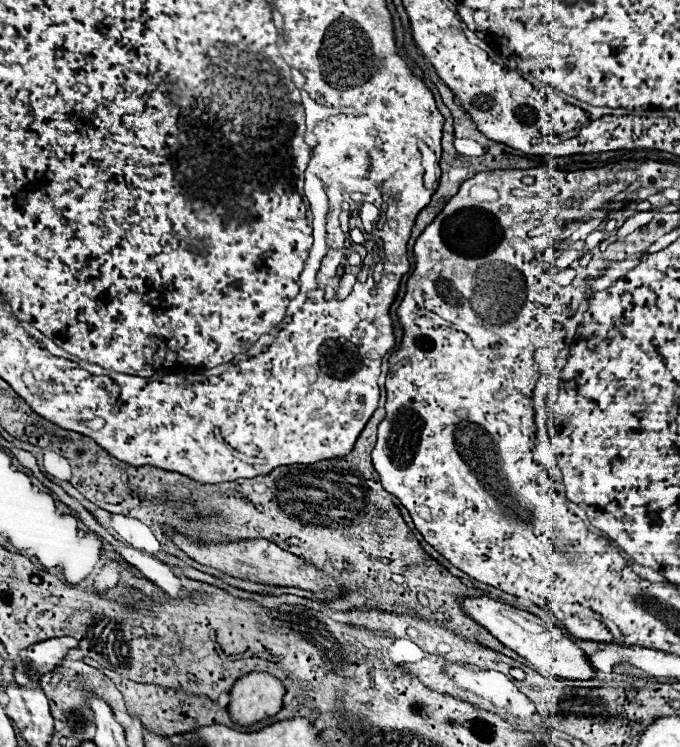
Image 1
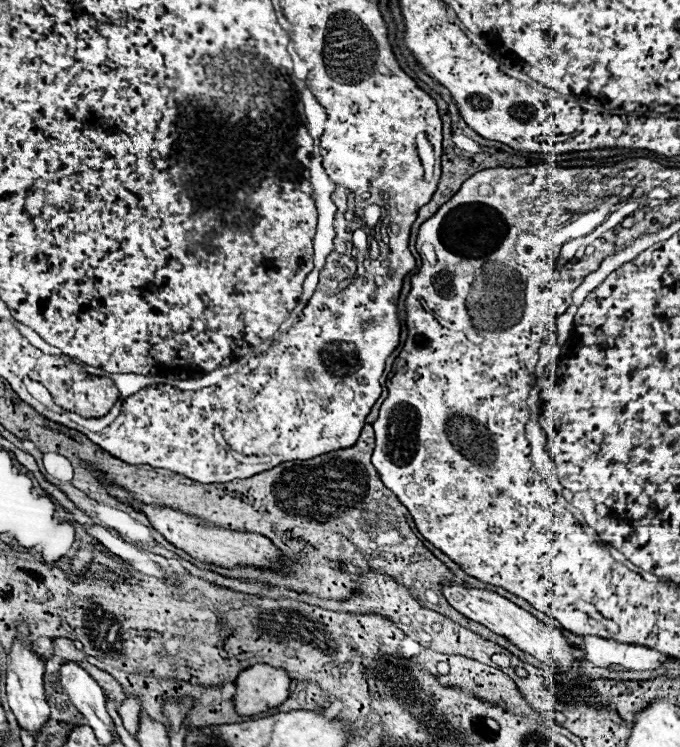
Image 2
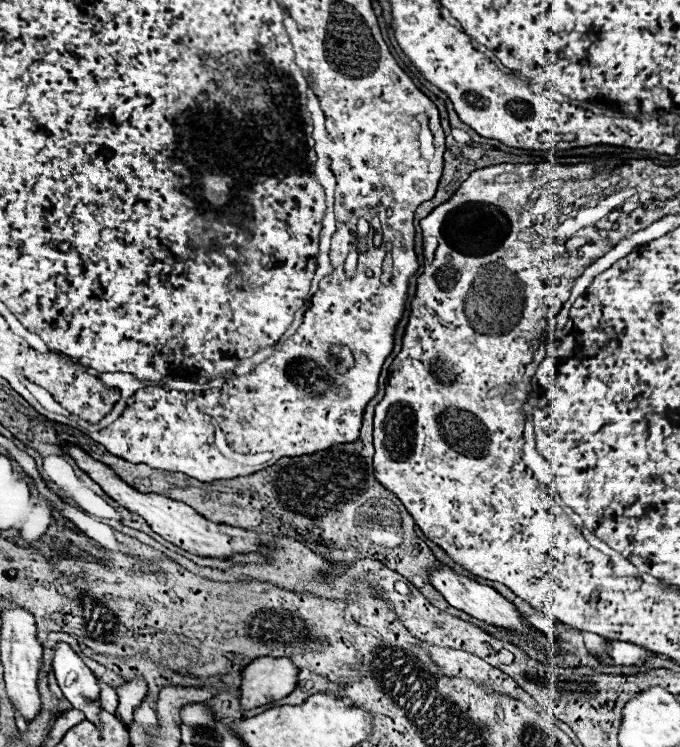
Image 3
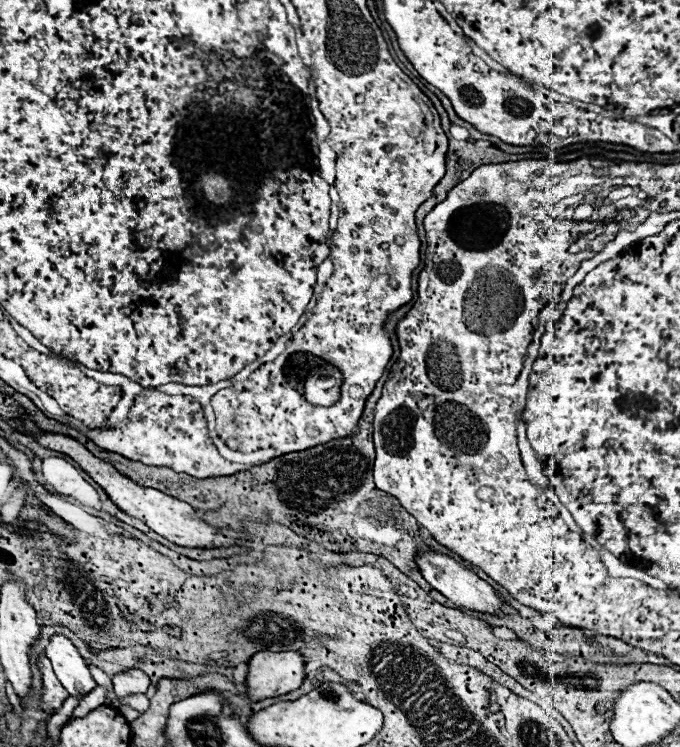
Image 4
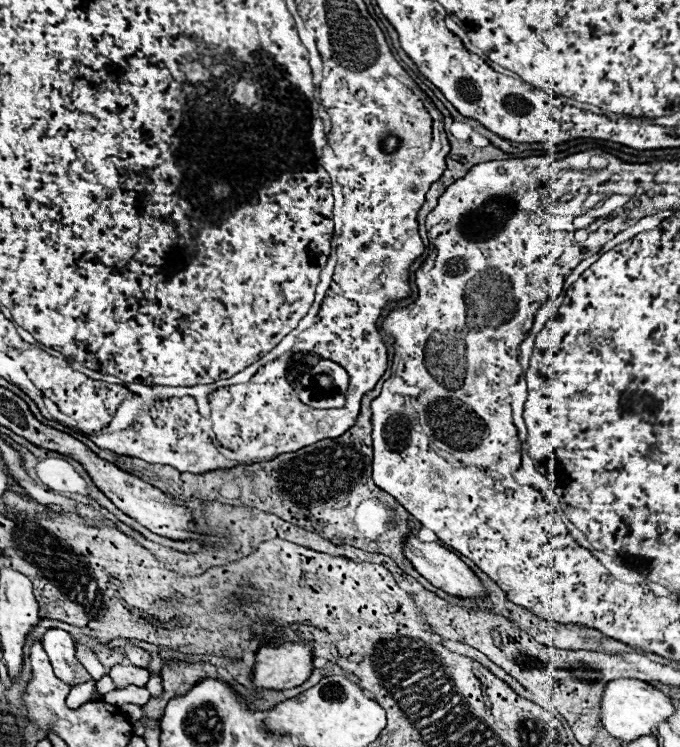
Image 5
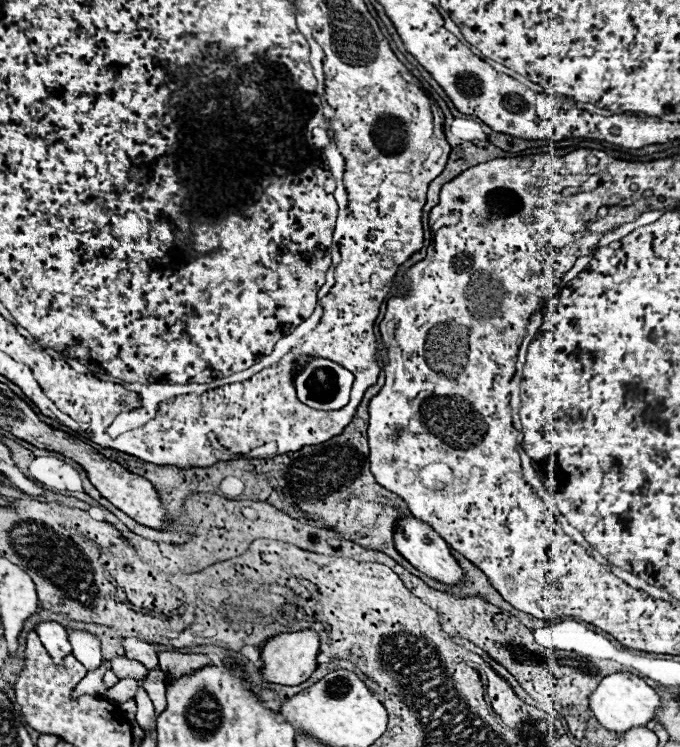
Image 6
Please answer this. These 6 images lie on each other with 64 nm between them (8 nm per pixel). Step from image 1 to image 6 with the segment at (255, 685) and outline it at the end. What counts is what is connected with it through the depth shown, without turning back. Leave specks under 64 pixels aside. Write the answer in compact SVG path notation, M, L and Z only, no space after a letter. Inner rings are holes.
M298 630L298 632L284 632L280 636L270 638L264 646L262 646L262 658L264 658L264 666L262 666L262 678L266 682L274 682L274 684L284 684L284 686L296 686L302 684L304 680L308 680L312 676L312 672L316 670L318 658L320 654L320 638L316 630Z

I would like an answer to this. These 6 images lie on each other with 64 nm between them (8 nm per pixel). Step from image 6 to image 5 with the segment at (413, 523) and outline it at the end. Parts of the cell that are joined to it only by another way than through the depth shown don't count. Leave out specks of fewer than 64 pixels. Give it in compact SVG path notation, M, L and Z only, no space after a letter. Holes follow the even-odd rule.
M408 532L408 538L404 542L404 556L408 556L412 566L424 578L428 578L434 586L442 588L446 594L452 594L452 596L458 596L458 598L484 598L484 588L482 588L480 580L474 576L474 572L456 554L446 550L440 544L440 540L436 540L436 542L420 542L416 532Z

